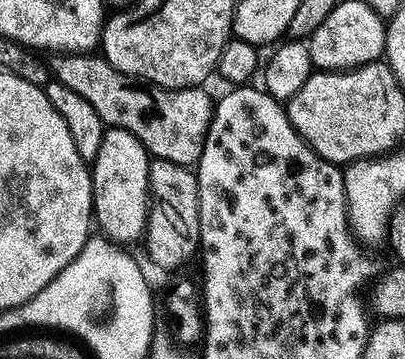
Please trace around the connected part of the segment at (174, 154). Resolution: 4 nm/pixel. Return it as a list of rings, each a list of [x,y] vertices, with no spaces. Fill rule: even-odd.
[[[62,53],[54,58],[57,59],[51,62],[52,77],[58,82],[67,84],[67,88],[79,92],[79,96],[83,96],[83,100],[89,101],[91,108],[95,108],[95,112],[99,112],[99,120],[103,120],[106,127],[131,132],[131,136],[140,140],[153,158],[171,160],[180,166],[196,167],[203,152],[203,144],[213,119],[215,105],[214,99],[212,97],[209,99],[209,94],[205,88],[168,90],[162,86],[146,84],[134,78],[132,74],[119,72],[103,56]]]

